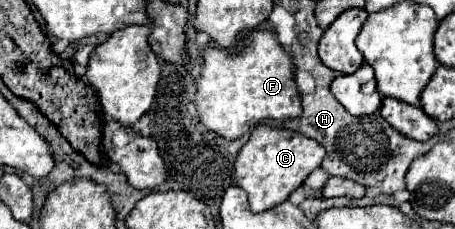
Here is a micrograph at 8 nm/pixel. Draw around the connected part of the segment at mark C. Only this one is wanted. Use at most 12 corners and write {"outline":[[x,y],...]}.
{"outline":[[258,125],[234,183],[254,213],[288,199],[326,151],[292,129]]}

